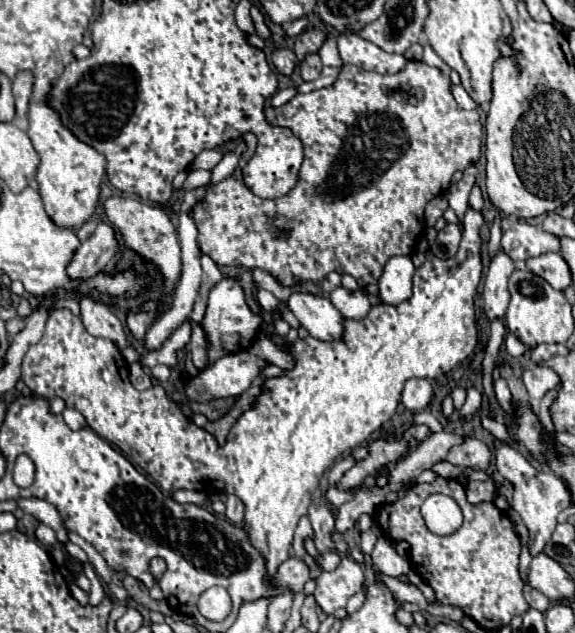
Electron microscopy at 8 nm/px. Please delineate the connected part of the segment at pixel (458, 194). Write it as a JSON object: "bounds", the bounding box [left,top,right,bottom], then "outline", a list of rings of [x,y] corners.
{"bounds":[445,165,477,231],"outline":[[[471,165],[467,171],[465,171],[465,175],[463,175],[463,179],[461,181],[457,181],[457,183],[451,183],[451,187],[447,189],[447,193],[445,193],[445,197],[447,197],[447,201],[449,201],[449,207],[457,213],[457,217],[459,217],[459,227],[461,227],[461,231],[463,231],[463,215],[465,215],[465,211],[467,211],[467,197],[469,197],[469,191],[471,191],[471,187],[475,185],[475,173],[477,173],[477,167],[475,165]]]}

